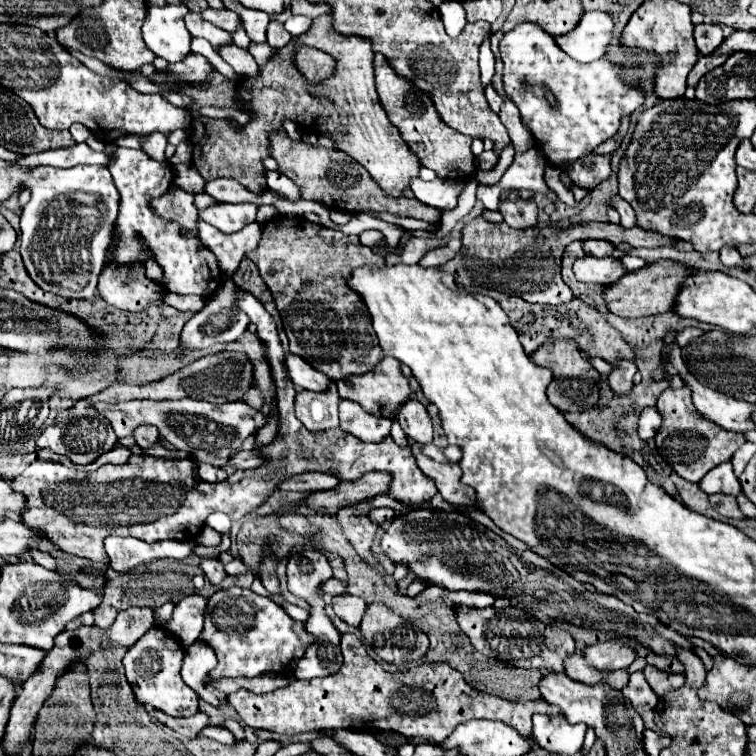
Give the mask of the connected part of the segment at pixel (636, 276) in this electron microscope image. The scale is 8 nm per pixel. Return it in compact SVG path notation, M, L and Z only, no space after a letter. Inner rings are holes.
M659 259L655 263L645 265L643 269L625 273L625 277L621 277L619 281L615 281L607 287L605 299L609 303L609 311L619 317L627 317L627 319L669 311L669 309L673 309L673 305L677 301L683 281L691 275L693 275L691 267L687 267L685 263L679 263L679 261L671 261L671 259Z

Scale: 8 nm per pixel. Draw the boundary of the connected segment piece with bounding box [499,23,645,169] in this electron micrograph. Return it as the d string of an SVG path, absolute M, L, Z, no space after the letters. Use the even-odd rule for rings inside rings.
M517 25L501 39L499 49L505 65L505 91L519 107L521 119L531 129L539 151L555 167L565 169L581 155L593 153L593 149L619 131L623 117L629 117L645 103L641 83L625 81L625 65L613 63L607 55L591 63L579 63L563 53L555 39L539 25ZM547 93L555 95L557 105L547 101Z

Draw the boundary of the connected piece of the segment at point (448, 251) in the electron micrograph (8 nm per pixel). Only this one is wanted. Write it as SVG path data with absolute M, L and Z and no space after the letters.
M453 237L445 247L437 247L437 249L427 251L427 253L421 257L419 265L425 267L425 269L427 269L427 267L439 267L439 265L447 263L449 259L453 259L459 249L461 249L461 239Z

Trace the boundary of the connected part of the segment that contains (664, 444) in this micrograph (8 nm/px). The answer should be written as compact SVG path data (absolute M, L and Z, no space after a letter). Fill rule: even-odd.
M687 387L665 389L657 399L657 409L663 417L663 425L655 435L657 451L663 461L669 463L671 469L687 481L699 483L707 471L711 471L719 463L731 461L733 453L745 443L745 437L741 433L727 433L725 429L711 425L711 421L707 421L705 417L699 417L699 413L695 413L691 391Z

